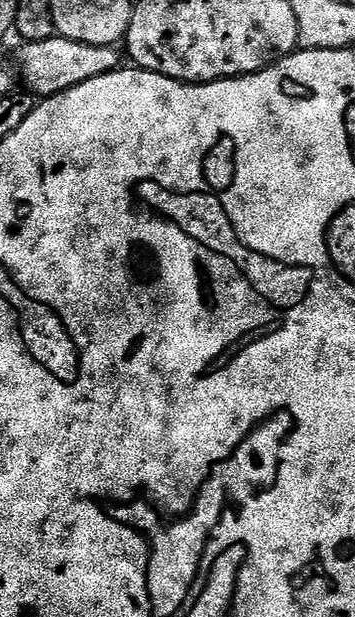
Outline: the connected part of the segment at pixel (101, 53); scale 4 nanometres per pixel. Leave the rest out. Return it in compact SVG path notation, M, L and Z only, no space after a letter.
M53 37L37 43L24 43L21 48L18 75L22 83L29 87L25 88L36 97L60 95L64 91L74 89L74 85L82 85L82 81L102 77L121 66L119 50L116 47L86 45Z

